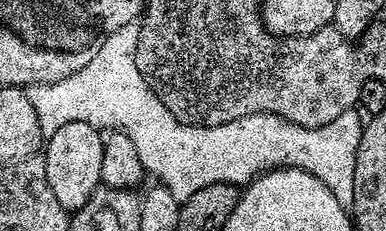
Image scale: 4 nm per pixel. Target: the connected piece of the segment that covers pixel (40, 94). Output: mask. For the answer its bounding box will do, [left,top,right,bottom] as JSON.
[27,20,365,206]

